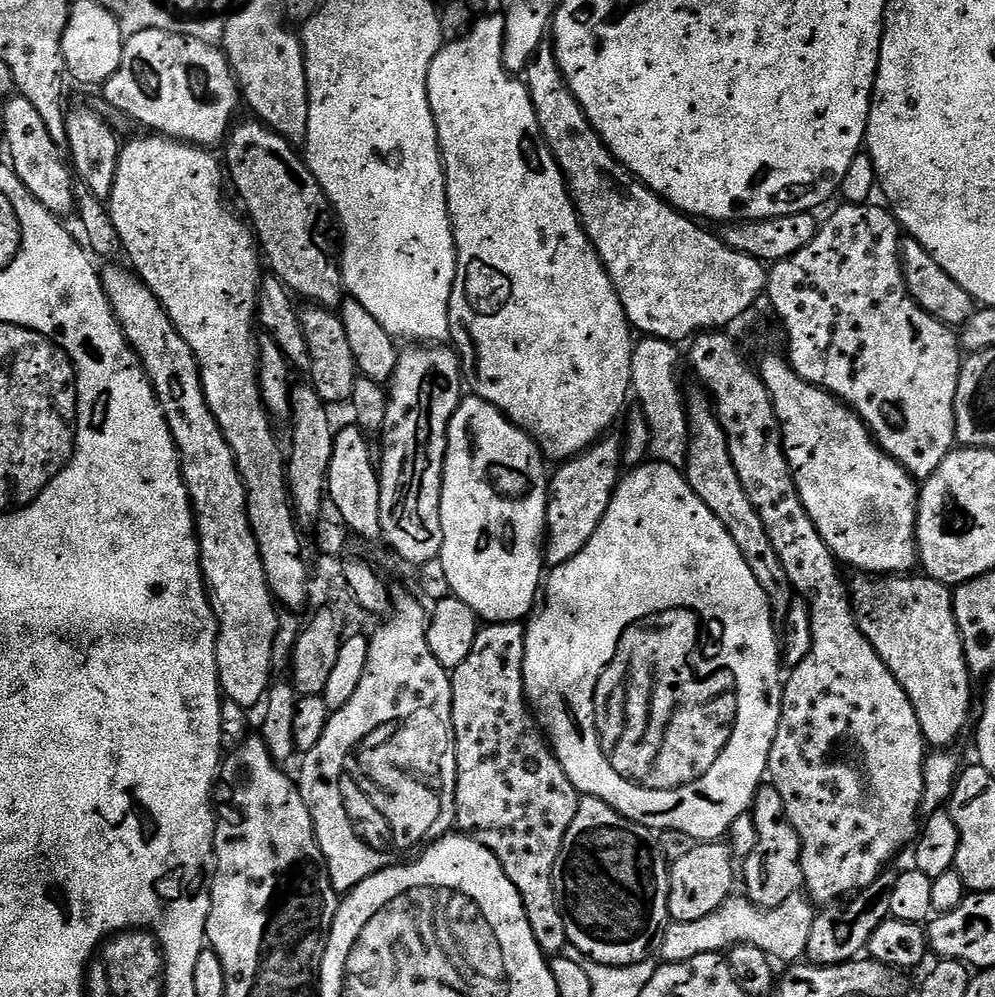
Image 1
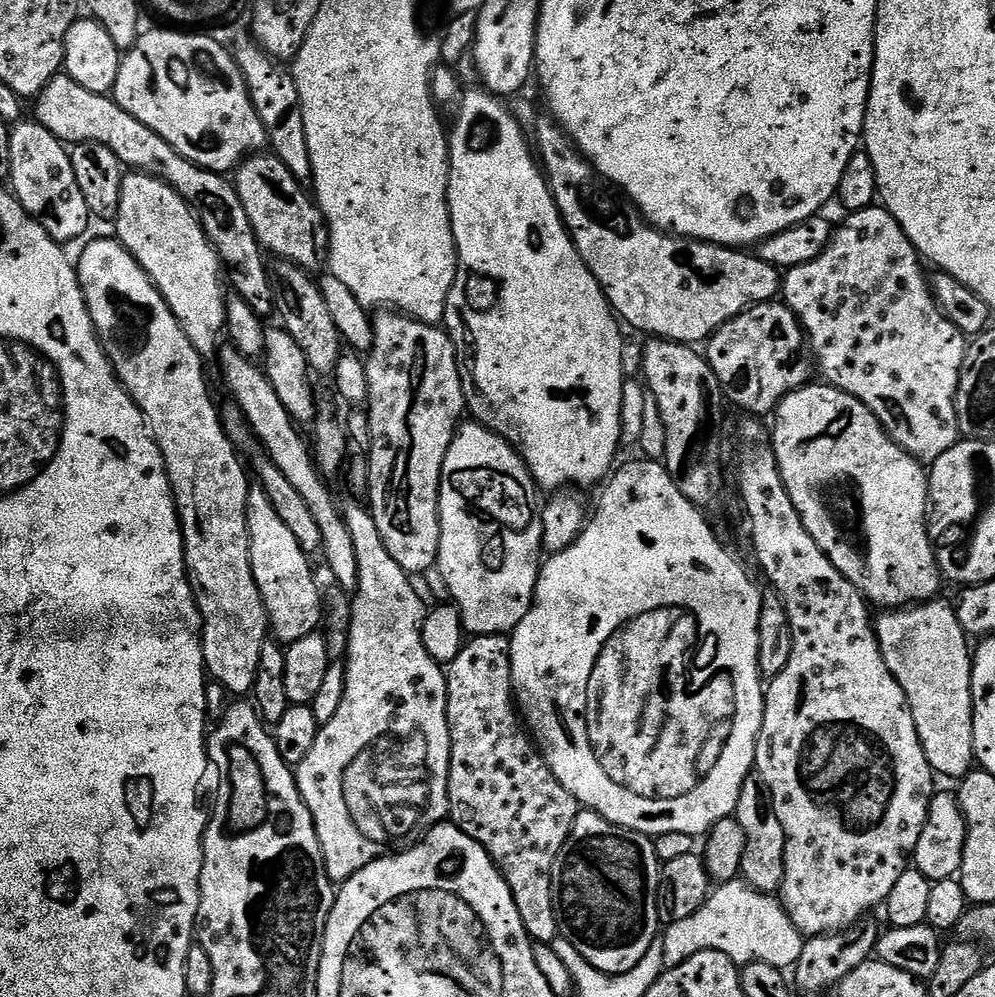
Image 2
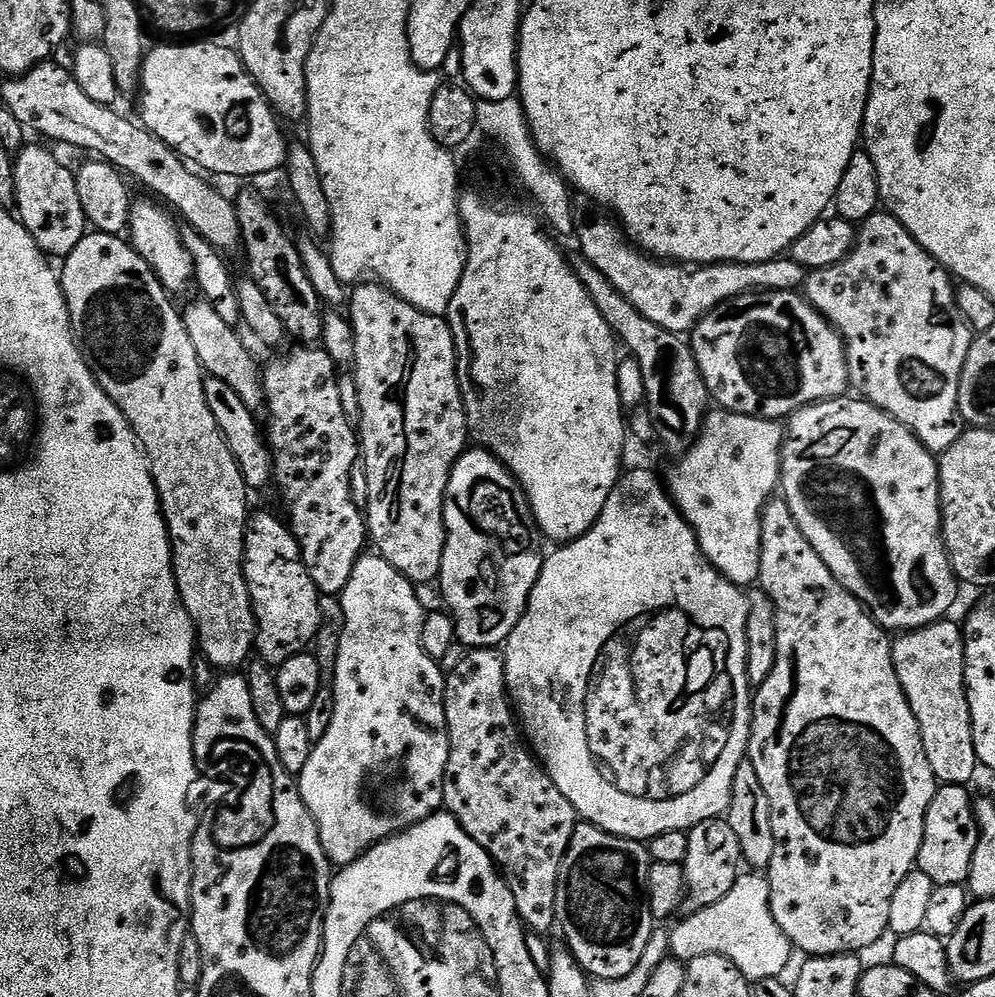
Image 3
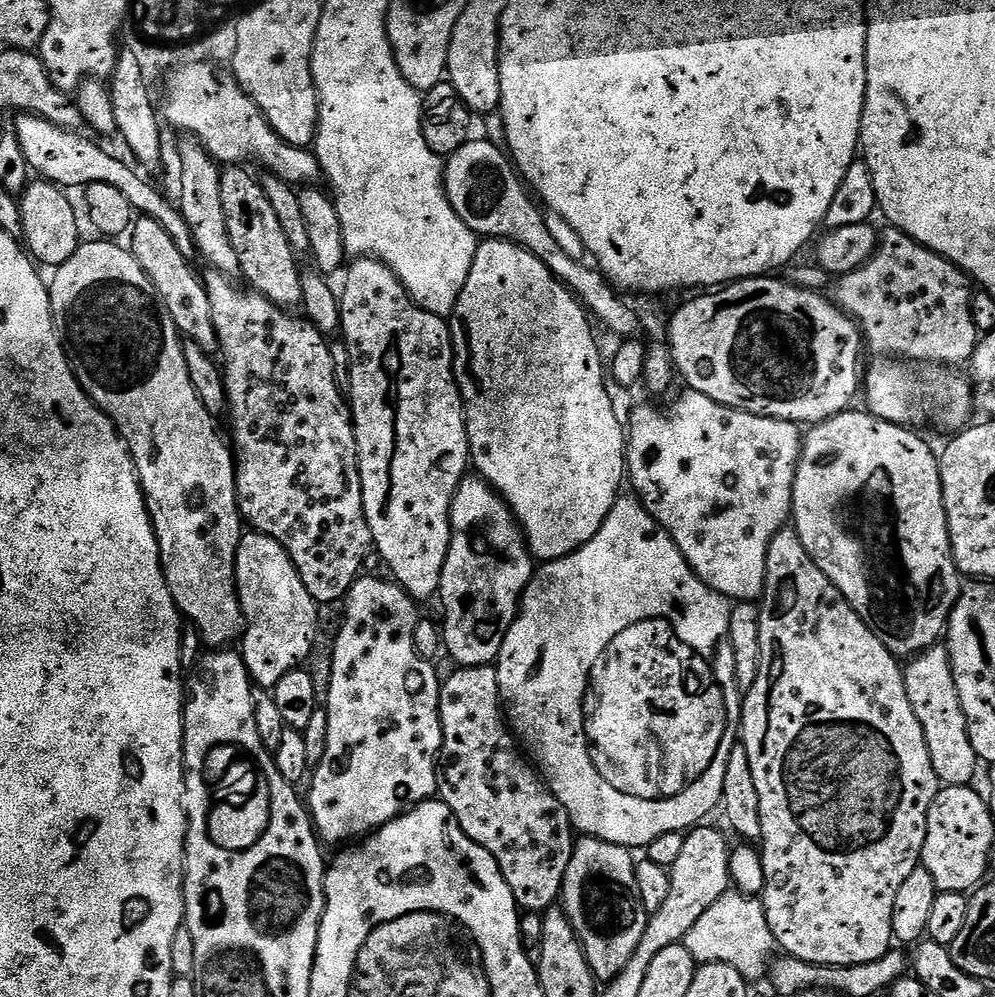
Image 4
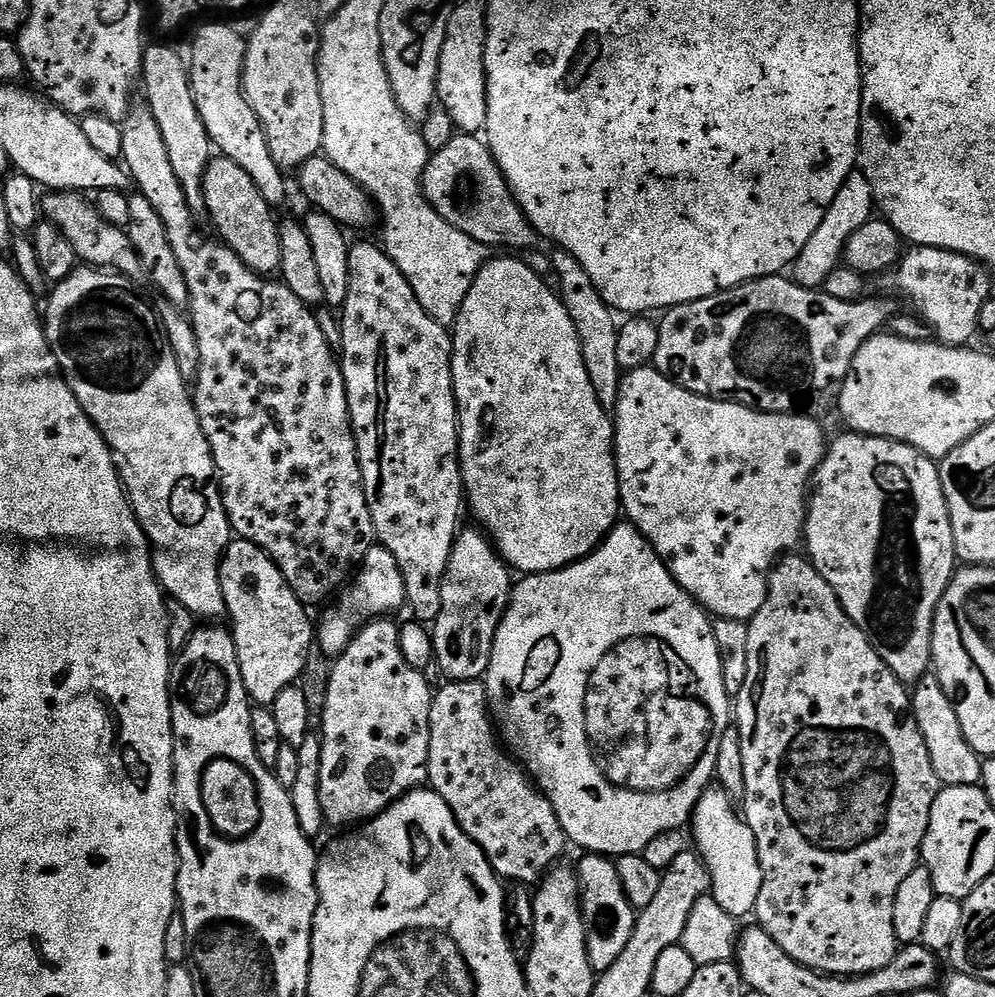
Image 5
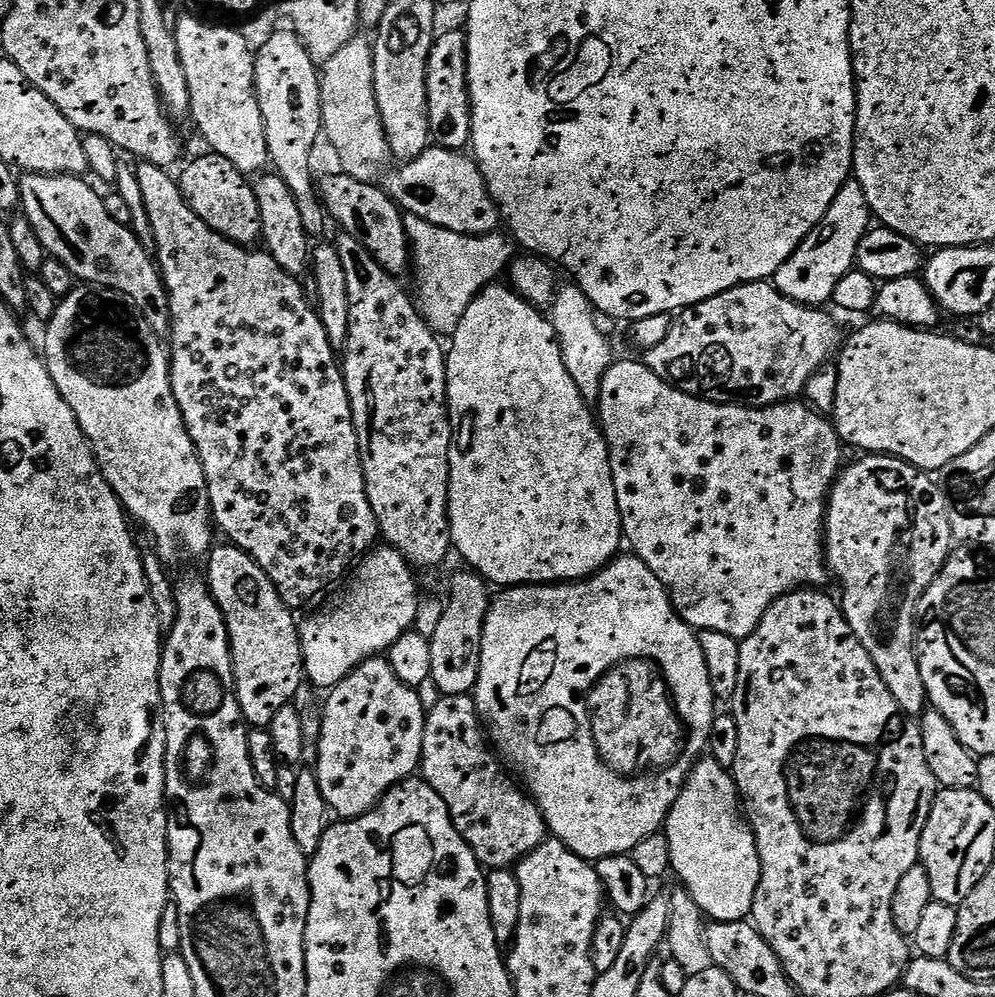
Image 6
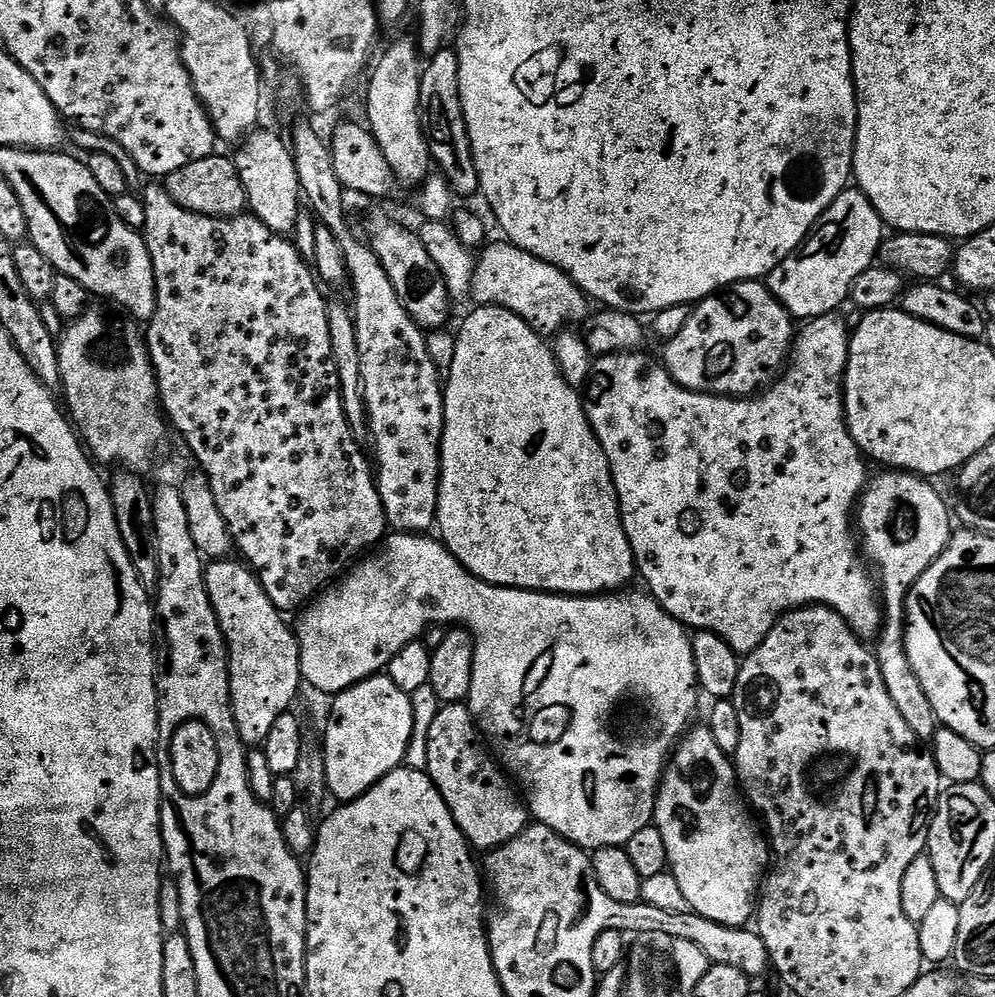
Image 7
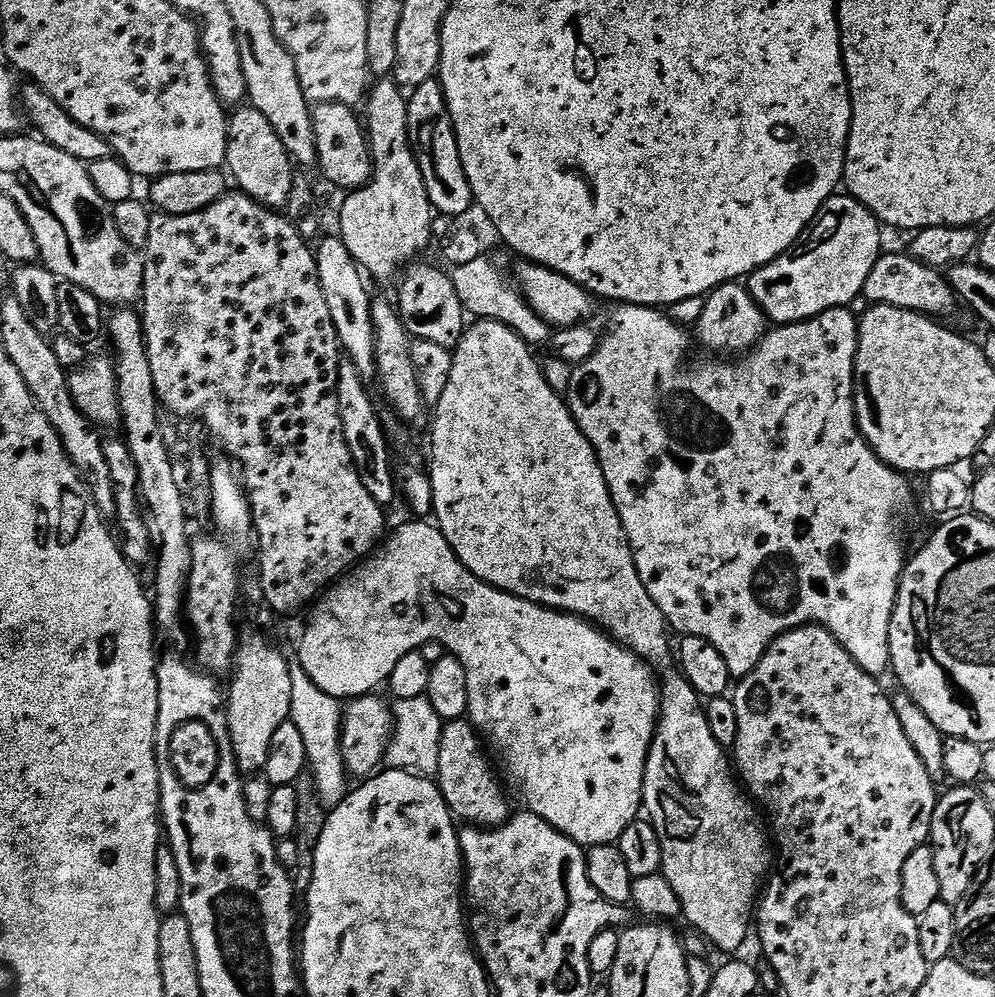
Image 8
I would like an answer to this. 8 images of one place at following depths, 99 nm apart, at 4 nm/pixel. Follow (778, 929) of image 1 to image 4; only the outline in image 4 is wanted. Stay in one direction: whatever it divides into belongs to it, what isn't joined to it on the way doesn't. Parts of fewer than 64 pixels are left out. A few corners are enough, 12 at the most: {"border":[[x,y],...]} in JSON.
{"border":[[729,890],[684,936],[697,965],[765,979],[778,945],[757,897]]}

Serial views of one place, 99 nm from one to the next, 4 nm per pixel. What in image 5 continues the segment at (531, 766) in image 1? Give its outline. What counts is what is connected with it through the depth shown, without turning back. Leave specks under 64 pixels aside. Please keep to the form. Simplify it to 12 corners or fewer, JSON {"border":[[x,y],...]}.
{"border":[[480,680],[435,689],[427,783],[497,876],[566,837],[502,747]]}

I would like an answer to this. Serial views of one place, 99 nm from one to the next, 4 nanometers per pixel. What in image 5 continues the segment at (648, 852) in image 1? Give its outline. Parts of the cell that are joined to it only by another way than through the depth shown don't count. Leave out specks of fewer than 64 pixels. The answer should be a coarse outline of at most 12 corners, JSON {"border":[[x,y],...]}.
{"border":[[580,860],[580,913],[593,973],[618,962],[637,909],[615,863]]}

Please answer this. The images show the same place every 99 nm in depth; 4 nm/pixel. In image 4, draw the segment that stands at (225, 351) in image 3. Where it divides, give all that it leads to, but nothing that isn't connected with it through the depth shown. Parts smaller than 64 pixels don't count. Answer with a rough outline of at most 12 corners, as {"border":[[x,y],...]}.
{"border":[[154,218],[130,251],[185,341],[217,347],[208,292]]}

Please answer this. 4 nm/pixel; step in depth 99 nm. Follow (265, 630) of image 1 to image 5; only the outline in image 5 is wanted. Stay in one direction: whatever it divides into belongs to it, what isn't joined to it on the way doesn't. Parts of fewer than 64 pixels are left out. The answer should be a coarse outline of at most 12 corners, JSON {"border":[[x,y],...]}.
{"border":[[77,270],[44,337],[107,442],[152,571],[228,607],[234,539],[161,317]]}

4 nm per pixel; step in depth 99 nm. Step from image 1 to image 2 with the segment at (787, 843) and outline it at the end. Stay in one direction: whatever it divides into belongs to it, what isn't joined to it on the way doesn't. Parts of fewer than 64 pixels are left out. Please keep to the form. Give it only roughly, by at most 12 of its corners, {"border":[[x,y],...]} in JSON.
{"border":[[754,770],[734,818],[746,834],[740,876],[779,893],[784,831],[770,786]]}

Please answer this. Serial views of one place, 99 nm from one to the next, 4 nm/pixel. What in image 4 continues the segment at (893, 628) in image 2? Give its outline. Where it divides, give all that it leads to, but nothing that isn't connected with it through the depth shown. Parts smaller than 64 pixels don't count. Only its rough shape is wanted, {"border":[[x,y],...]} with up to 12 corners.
{"border":[[947,647],[907,661],[910,706],[941,785],[971,785],[978,757]]}

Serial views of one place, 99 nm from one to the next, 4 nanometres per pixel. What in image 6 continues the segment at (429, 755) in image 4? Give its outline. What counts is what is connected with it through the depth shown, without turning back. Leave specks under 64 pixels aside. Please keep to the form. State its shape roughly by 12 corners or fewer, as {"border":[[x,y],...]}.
{"border":[[388,658],[327,693],[314,771],[337,817],[421,767],[426,705]]}

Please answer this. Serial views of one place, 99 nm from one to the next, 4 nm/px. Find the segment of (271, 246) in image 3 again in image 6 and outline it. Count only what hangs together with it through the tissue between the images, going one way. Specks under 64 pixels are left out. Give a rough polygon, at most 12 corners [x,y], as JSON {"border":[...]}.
{"border":[[200,156],[180,193],[214,231],[255,245],[255,187],[230,158]]}

